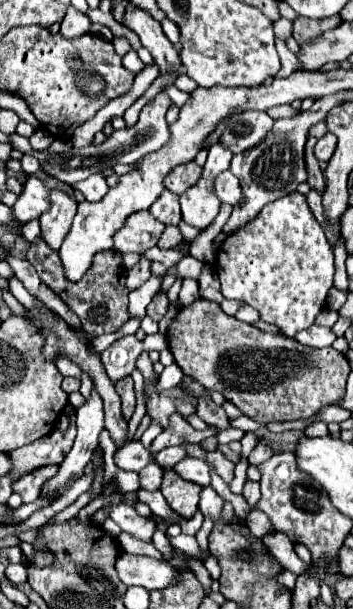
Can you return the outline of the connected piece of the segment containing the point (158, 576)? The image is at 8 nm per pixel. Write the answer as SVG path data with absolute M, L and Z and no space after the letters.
M119 556L117 576L125 586L143 586L145 590L159 590L177 584L177 572L167 566L167 562L149 556Z

